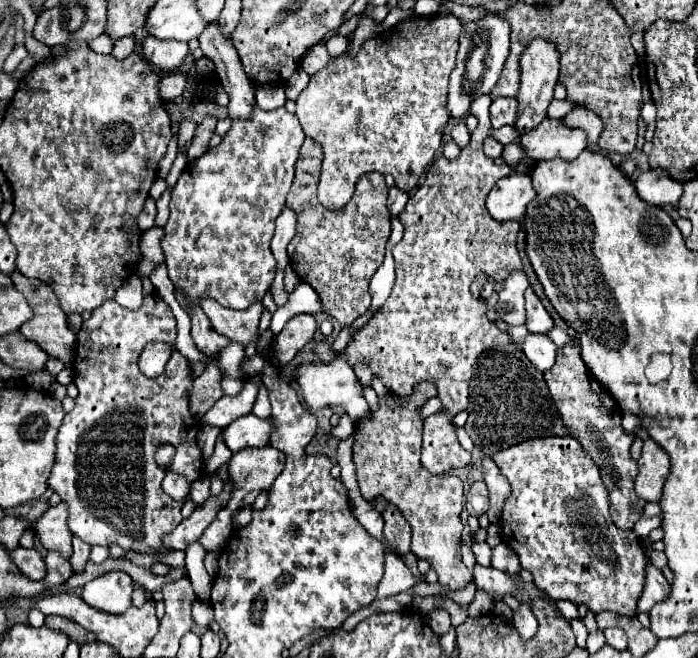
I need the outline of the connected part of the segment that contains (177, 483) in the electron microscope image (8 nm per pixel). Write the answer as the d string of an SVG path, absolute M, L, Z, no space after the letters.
M168 471L164 481L162 481L162 489L166 491L166 495L174 497L174 501L188 501L190 495L190 483L186 481L186 477L178 477L178 473Z

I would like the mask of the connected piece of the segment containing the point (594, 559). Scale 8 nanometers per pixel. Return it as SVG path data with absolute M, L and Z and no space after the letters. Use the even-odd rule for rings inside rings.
M538 437L502 449L500 453L494 453L492 459L510 481L510 497L504 501L500 515L502 543L518 553L522 567L534 575L536 587L552 601L568 599L572 603L586 603L594 613L614 611L618 615L636 615L636 603L646 577L646 555L634 531L622 531L610 523L608 489L600 477L598 465L584 453L582 445L578 445L574 437ZM590 517L592 547L582 547L578 531L590 531Z

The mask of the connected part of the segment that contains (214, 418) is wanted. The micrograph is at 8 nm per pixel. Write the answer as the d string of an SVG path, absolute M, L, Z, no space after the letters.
M246 381L238 395L224 395L222 399L218 399L214 407L204 415L202 421L224 429L234 419L252 411L252 403L256 401L256 395L258 395L258 383Z

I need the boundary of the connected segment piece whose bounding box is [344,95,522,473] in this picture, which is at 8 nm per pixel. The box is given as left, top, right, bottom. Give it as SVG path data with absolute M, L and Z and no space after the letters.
M482 95L474 99L470 105L472 115L480 115L480 123L472 133L470 145L460 151L456 159L438 157L426 173L426 179L406 203L406 209L398 215L404 225L404 237L398 245L394 245L392 255L396 259L396 283L386 299L386 303L374 313L374 317L354 335L354 339L346 347L346 355L350 365L358 359L368 359L372 373L380 373L384 385L392 393L410 395L414 383L430 379L438 387L438 399L446 407L446 413L432 415L424 419L424 443L422 443L422 465L430 473L448 473L458 467L466 467L470 463L470 453L462 449L456 439L454 427L450 425L450 417L464 411L468 405L468 381L472 377L472 365L478 359L478 353L494 347L512 343L508 333L498 329L492 321L488 321L486 299L474 299L470 293L470 283L478 273L486 273L494 281L504 281L508 273L522 271L522 259L516 249L516 237L520 231L518 221L496 221L486 209L486 195L490 187L510 173L510 167L502 157L490 159L482 153L482 141L486 139L486 131L490 129L490 95Z

